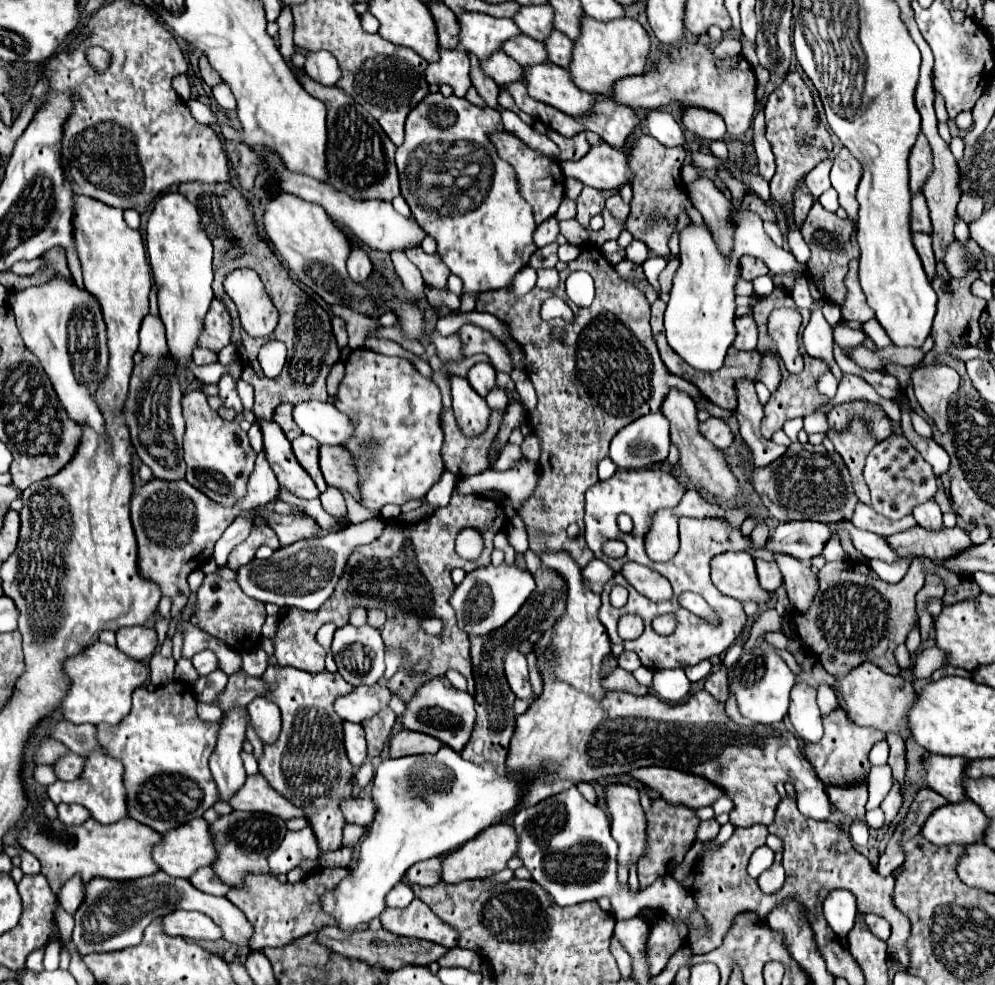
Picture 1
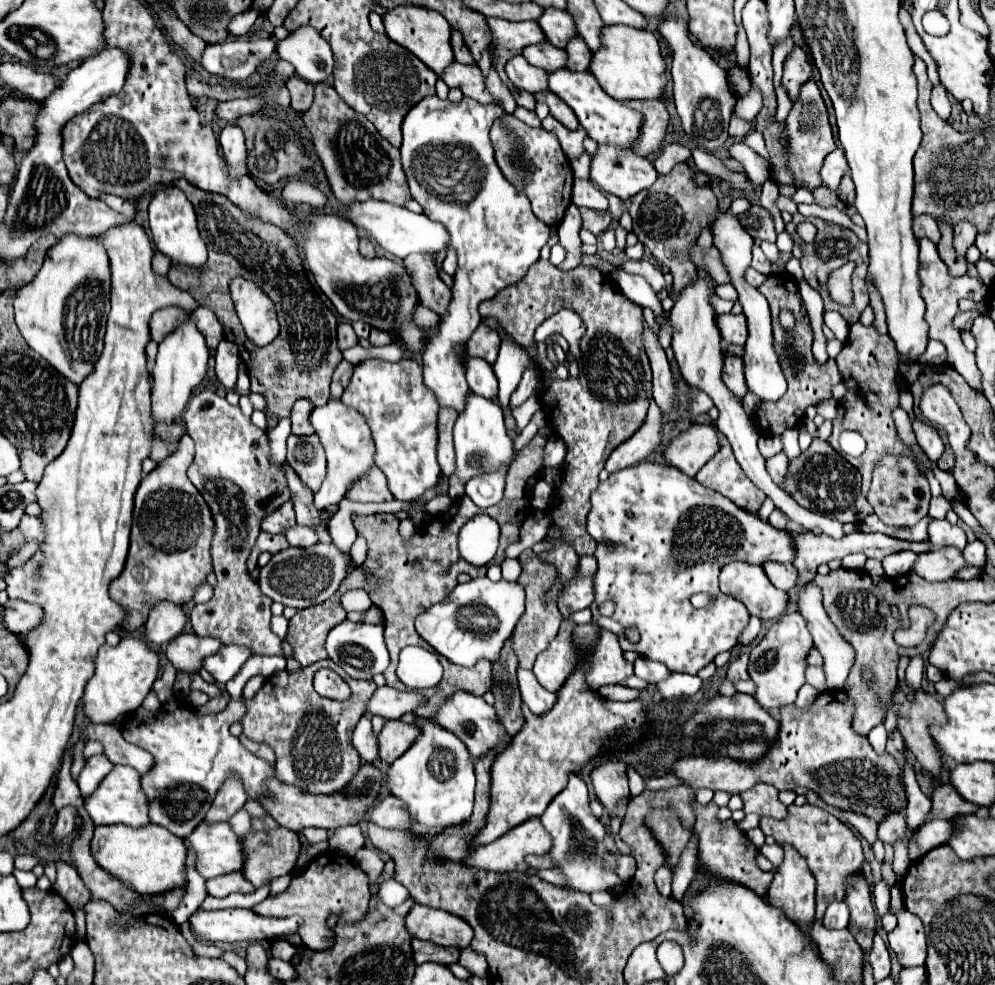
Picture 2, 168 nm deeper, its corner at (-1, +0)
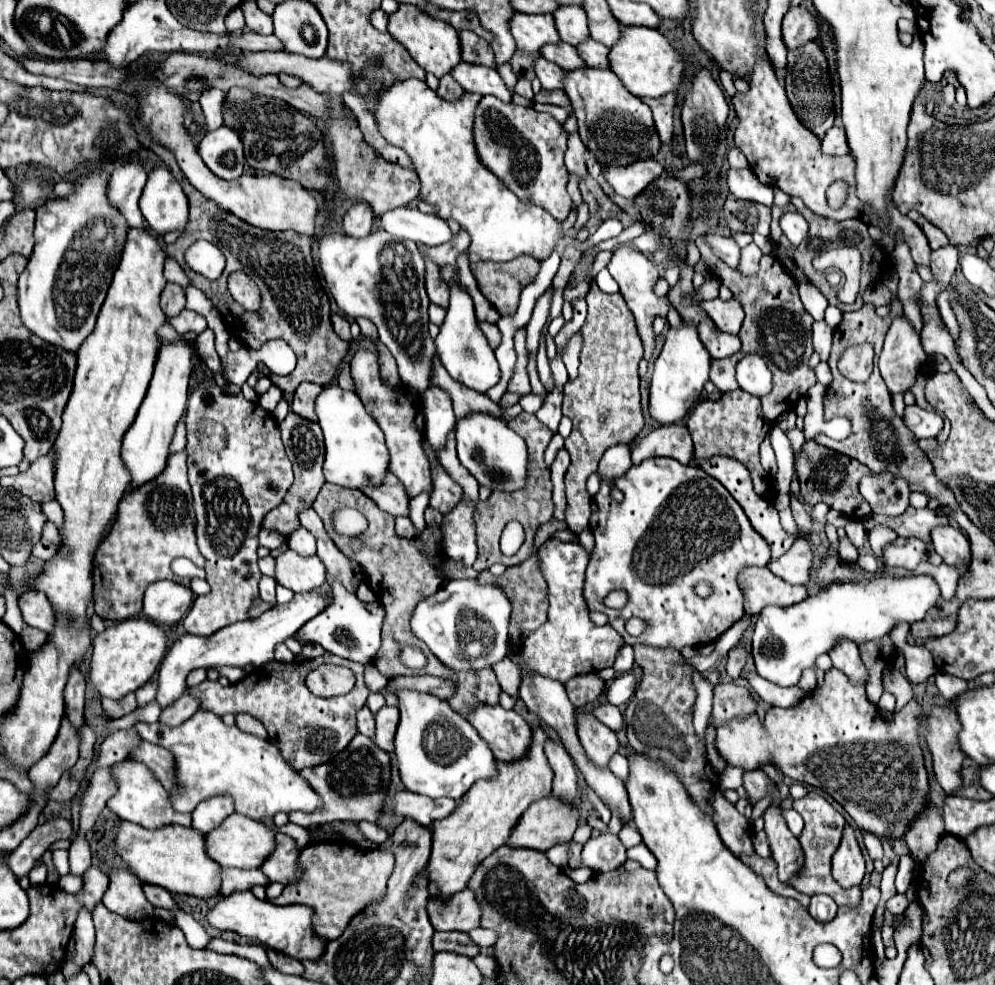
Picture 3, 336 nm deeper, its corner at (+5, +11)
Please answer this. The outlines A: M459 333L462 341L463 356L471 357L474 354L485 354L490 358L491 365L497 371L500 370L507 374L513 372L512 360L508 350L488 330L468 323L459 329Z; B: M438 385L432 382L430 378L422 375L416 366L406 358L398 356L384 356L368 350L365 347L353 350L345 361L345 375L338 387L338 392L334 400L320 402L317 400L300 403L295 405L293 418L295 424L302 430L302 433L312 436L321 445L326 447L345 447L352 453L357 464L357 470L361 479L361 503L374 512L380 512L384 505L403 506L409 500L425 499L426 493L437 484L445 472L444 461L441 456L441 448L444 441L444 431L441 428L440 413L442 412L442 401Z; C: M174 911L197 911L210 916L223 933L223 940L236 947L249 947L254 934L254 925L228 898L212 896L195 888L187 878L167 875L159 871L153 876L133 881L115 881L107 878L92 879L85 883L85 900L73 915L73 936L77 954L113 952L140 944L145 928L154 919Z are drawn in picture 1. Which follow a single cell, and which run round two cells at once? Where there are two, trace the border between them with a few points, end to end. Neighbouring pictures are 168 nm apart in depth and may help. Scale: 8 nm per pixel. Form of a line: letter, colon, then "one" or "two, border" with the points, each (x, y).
A: one
B: two, border (334, 400), (334, 404), (352, 420), (354, 428), (353, 436), (345, 447)
C: one

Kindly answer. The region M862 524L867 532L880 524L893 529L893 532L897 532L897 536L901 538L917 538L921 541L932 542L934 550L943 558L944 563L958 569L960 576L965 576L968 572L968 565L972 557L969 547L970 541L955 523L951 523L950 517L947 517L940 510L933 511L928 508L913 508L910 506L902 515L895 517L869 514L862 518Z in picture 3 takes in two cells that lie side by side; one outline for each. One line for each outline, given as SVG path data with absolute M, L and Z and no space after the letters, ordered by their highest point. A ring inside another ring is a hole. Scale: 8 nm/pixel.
M911 506L902 515L895 517L869 514L862 518L862 524L867 532L880 524L893 529L893 532L897 532L897 536L901 538L917 538L925 542L932 542L934 528L950 523L950 517L940 510L933 511L928 508L913 508Z
M955 523L934 528L932 544L944 563L958 569L960 576L967 574L972 557L970 541Z

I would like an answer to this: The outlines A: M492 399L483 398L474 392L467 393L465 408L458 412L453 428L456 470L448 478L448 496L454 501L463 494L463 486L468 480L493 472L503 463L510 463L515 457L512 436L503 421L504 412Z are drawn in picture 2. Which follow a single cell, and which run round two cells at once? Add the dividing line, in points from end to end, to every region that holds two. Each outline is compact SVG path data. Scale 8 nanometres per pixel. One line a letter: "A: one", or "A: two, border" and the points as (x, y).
A: one

